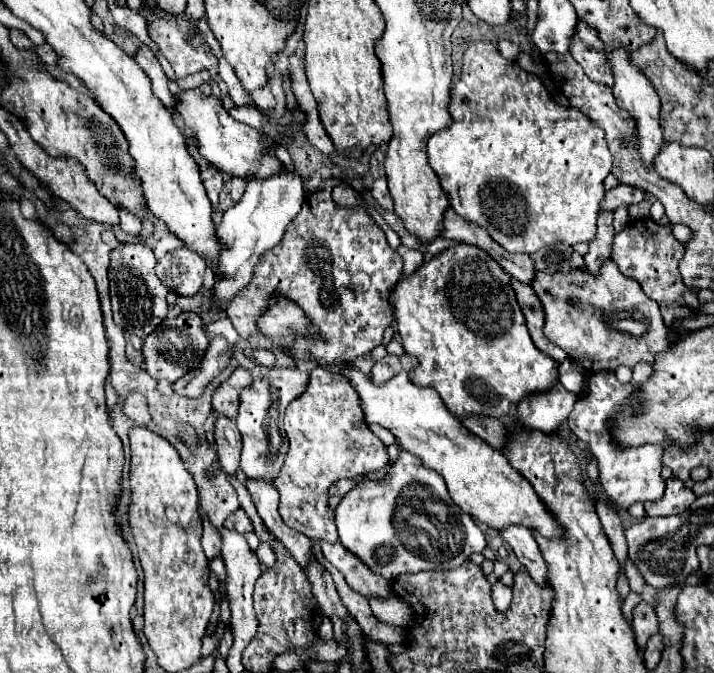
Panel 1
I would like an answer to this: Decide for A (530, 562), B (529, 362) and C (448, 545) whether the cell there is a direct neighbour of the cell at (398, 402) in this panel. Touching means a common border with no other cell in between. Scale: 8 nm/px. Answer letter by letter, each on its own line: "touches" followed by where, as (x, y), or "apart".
A: touches (517, 524)
B: touches (436, 393)
C: touches (444, 483)

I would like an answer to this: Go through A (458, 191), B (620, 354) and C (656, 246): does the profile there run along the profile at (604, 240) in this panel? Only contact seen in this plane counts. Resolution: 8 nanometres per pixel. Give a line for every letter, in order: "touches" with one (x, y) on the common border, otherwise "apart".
A: touches (595, 227)
B: touches (599, 267)
C: touches (611, 245)

